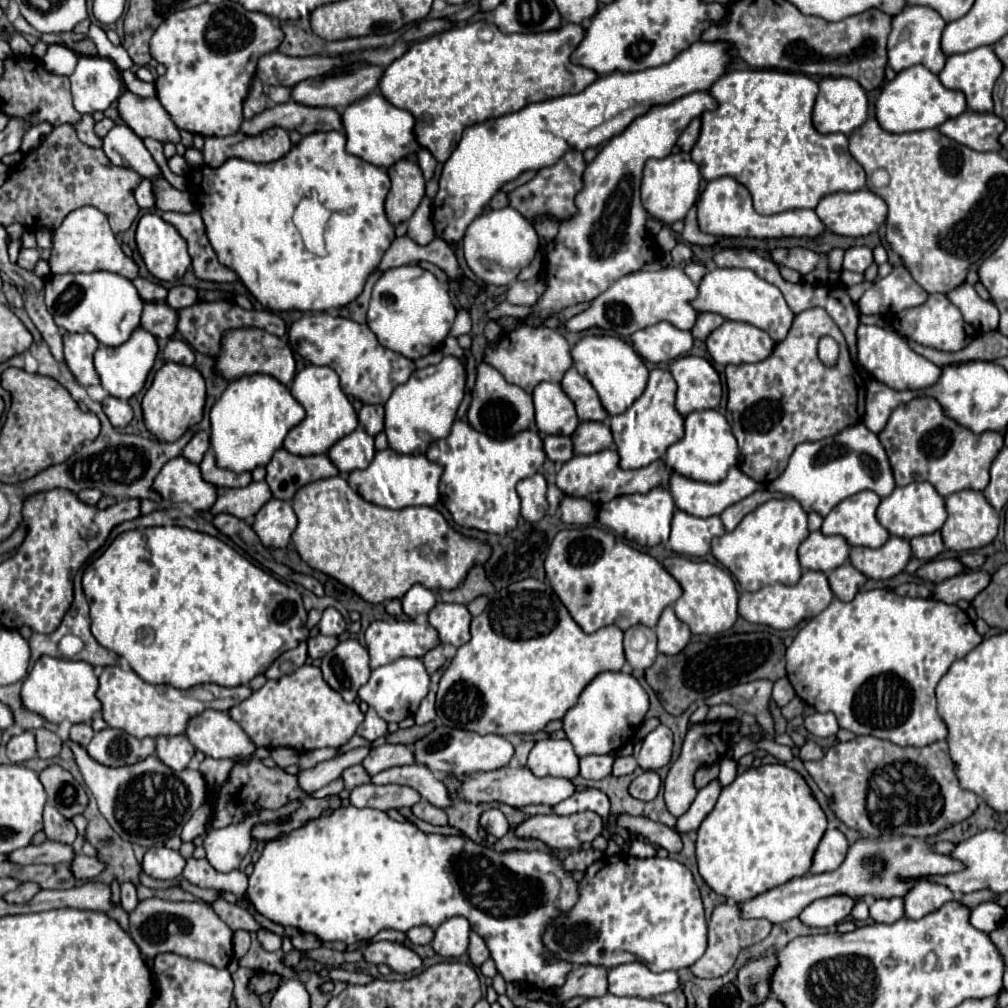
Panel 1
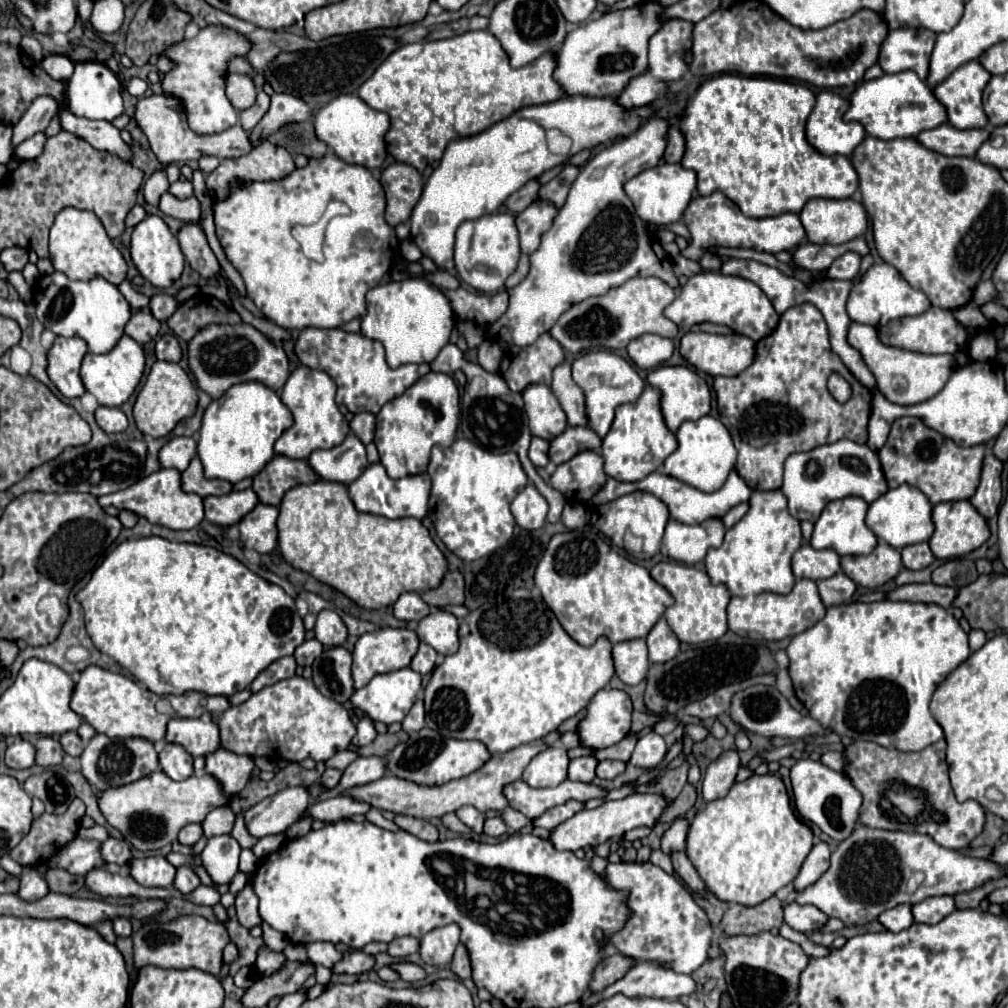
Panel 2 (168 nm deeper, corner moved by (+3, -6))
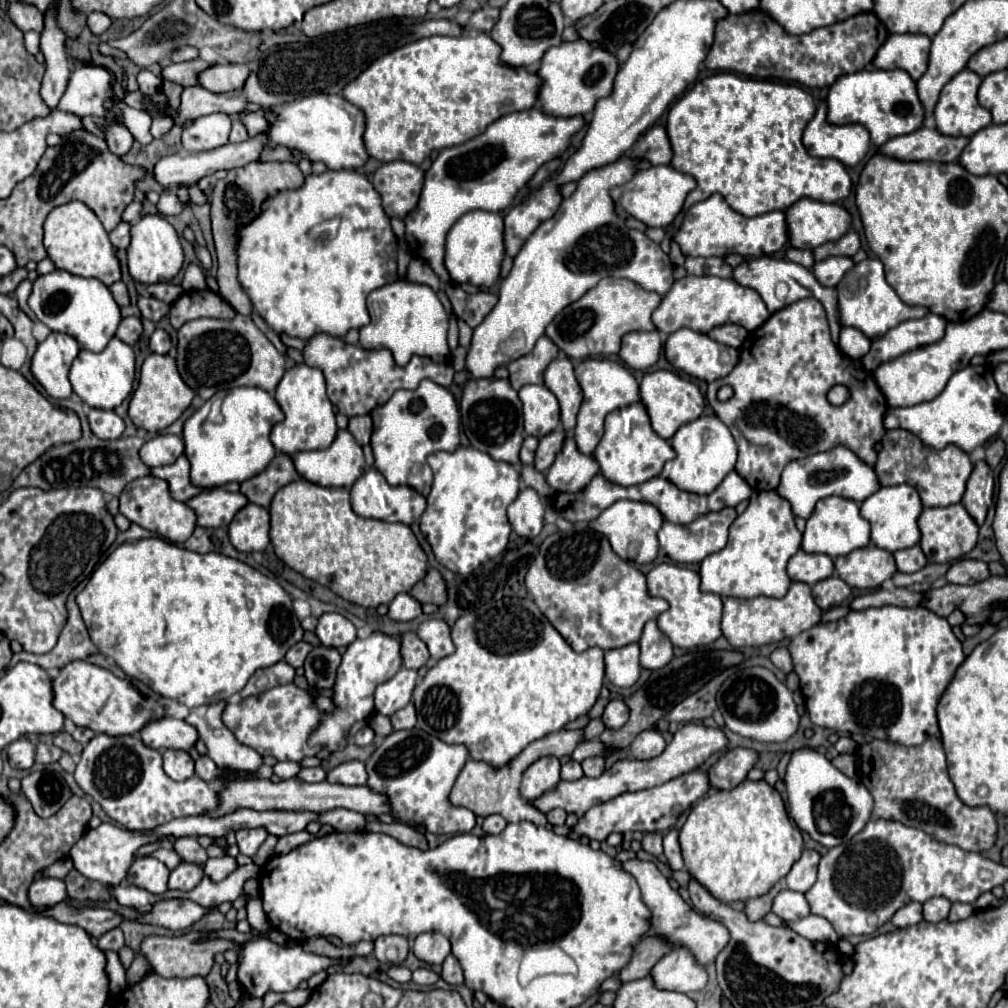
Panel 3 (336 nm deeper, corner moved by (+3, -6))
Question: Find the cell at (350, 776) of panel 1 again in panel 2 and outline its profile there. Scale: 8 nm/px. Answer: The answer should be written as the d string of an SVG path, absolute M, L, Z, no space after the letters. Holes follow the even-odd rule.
M326 769L324 775L320 777L320 783L324 783L324 787L334 787L340 783L340 775L342 775L342 771L338 771L338 769Z

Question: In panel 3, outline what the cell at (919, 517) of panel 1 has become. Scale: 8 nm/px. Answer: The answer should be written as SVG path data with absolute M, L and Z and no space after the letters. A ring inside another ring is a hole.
M894 485L894 487L880 487L874 495L870 495L862 505L860 513L870 523L870 541L884 549L884 551L898 551L914 547L920 541L920 529L918 529L918 515L922 513L922 501L918 497L918 491L910 485Z

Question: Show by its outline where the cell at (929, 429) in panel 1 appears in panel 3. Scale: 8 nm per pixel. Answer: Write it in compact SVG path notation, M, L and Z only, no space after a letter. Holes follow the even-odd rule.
M894 429L894 431L886 431L882 439L882 449L878 453L878 463L874 471L882 485L908 483L916 487L924 507L946 507L946 505L960 503L966 489L966 481L972 473L972 463L968 455L956 445L948 445L940 451L934 451L922 445L922 441L910 431Z

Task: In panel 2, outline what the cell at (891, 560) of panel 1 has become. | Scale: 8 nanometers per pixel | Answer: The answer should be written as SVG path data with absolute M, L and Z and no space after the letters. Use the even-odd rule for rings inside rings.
M880 541L870 555L846 555L840 559L840 563L842 571L856 585L870 589L882 587L884 583L892 581L902 569L900 551L884 541Z

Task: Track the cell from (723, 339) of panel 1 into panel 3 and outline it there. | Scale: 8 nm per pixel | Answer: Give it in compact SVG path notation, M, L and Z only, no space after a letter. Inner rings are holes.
M678 329L678 331L670 333L668 339L666 339L666 345L664 345L664 355L666 355L668 363L674 369L678 369L678 371L682 371L682 373L686 373L686 375L690 375L694 379L708 381L708 383L728 375L736 367L738 357L740 357L738 349L722 345L722 343L716 343L708 335L696 333L692 329Z

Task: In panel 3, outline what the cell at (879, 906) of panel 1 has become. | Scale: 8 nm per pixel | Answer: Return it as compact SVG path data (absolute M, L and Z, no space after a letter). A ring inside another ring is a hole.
M908 903L900 907L892 917L892 923L896 927L910 927L920 921L922 921L922 903Z

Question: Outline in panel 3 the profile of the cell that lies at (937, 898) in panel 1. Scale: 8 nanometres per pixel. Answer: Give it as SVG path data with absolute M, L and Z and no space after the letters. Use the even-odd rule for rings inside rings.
M932 897L924 903L924 919L930 921L930 923L938 923L938 921L944 921L950 913L950 907L952 903L944 897Z

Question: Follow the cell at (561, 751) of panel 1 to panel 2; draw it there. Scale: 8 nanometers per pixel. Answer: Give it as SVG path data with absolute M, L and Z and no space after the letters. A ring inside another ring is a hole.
M546 747L524 769L522 779L530 787L556 787L568 777L568 751L564 747Z

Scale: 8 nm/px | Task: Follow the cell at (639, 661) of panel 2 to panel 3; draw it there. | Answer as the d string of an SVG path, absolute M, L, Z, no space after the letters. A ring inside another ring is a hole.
M630 643L604 653L606 679L616 687L632 687L640 675L640 647Z

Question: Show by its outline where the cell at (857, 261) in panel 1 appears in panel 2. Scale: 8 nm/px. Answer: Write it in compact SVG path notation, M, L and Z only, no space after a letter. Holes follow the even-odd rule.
M848 251L830 265L828 275L830 279L854 279L858 271L860 271L860 255L854 251Z

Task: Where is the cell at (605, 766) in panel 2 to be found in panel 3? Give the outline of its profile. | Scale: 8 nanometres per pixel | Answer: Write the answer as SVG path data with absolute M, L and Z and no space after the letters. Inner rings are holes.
M592 757L582 761L582 771L586 777L600 777L604 773L604 757Z

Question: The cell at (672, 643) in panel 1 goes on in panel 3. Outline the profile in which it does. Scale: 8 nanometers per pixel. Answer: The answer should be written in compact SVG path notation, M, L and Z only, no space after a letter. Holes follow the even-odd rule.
M648 621L644 625L640 645L640 667L656 671L664 667L672 659L672 643L670 639L658 629L656 621Z

